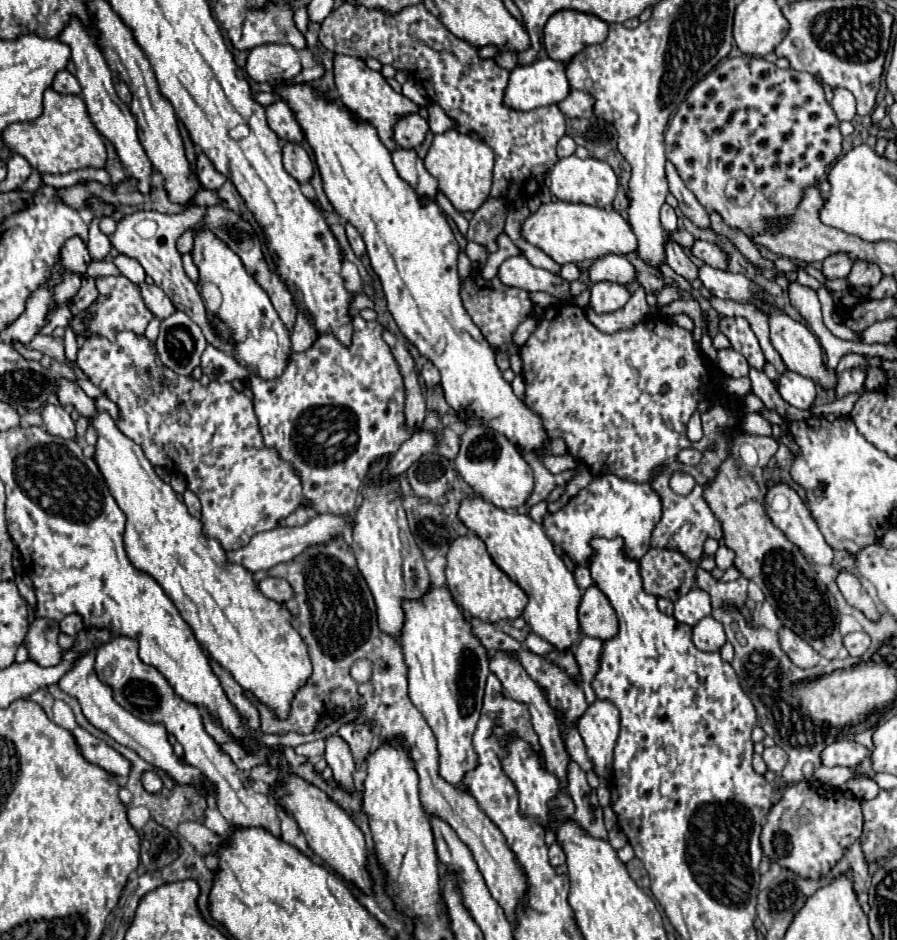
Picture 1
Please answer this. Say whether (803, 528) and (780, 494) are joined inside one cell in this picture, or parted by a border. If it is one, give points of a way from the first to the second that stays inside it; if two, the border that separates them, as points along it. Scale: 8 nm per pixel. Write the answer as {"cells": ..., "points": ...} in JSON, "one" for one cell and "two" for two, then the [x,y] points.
{"cells":"one","points":[[794,519],[792,497]]}

